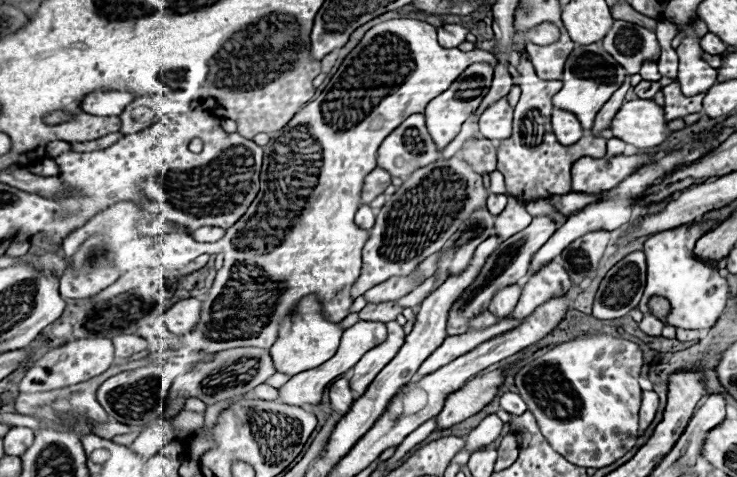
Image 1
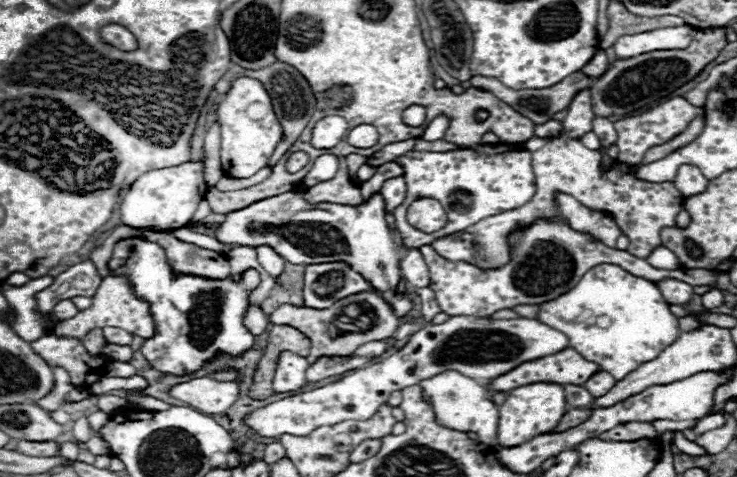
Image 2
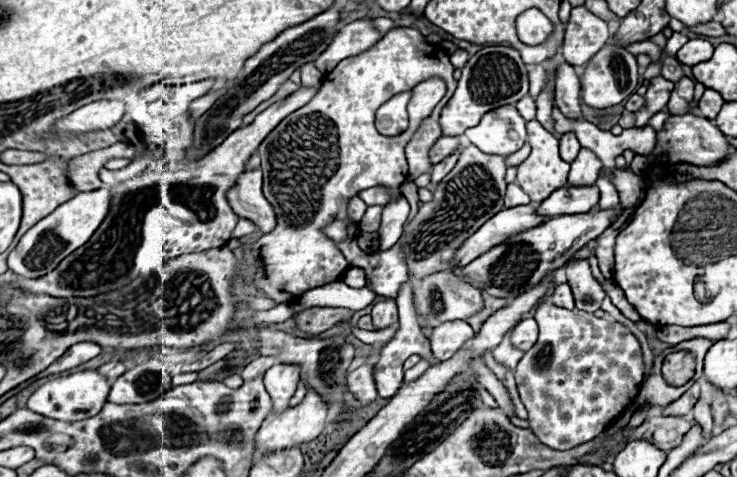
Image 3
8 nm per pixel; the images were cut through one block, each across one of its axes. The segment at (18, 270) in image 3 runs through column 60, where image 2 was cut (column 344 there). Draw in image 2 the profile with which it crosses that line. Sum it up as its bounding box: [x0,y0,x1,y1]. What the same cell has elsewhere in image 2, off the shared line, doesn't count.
[216,190,412,318]

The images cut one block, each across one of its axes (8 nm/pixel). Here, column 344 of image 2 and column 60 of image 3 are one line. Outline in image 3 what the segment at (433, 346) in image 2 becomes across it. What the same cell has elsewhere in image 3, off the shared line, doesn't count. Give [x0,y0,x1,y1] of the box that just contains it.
[26,370,110,422]

